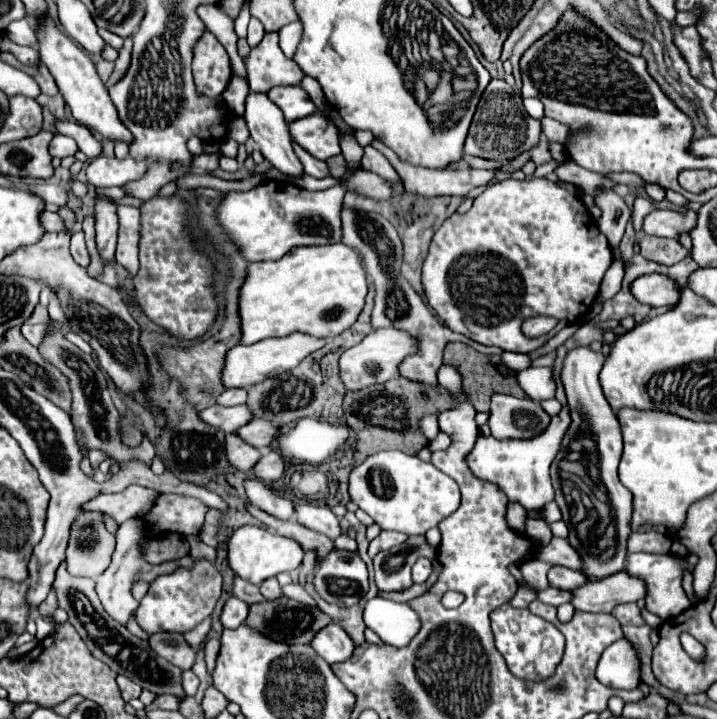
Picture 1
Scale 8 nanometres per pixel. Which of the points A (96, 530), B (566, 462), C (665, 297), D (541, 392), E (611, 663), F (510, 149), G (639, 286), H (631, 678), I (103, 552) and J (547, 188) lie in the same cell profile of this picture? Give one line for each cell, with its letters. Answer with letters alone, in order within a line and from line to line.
A I
B
C G
D
E H
F
J

